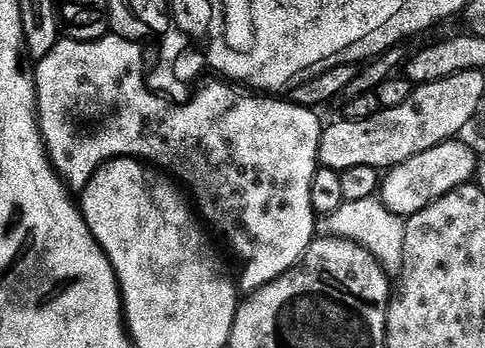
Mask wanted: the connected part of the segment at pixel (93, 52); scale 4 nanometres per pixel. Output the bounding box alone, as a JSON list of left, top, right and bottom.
[36,32,323,292]

